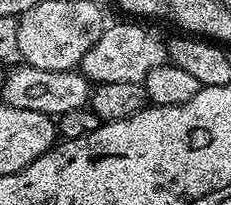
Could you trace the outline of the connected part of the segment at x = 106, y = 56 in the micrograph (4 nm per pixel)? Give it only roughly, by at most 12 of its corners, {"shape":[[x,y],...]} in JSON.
{"shape":[[138,21],[104,25],[78,64],[92,84],[143,83],[167,44]]}

